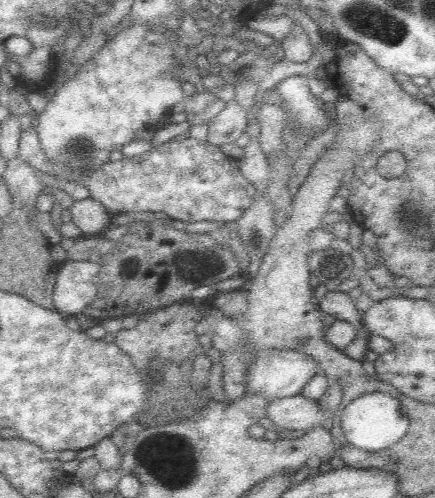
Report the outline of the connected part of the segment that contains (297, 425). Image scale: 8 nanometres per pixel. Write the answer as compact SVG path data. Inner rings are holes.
M301 393L268 401L265 416L274 422L275 428L287 433L309 431L323 424L329 414L323 413L317 401L304 397Z

